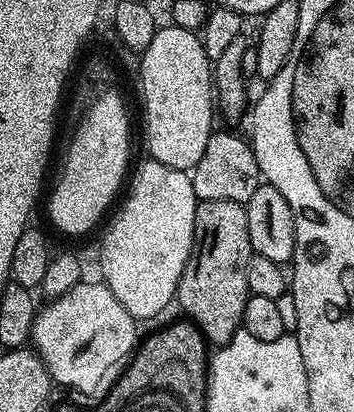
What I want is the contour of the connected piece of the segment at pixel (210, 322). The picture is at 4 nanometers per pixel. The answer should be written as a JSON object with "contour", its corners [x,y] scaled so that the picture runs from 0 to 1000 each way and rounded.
{"contour":[[[559,488],[551,498],[551,585],[540,621],[506,677],[500,738],[517,745],[514,765],[573,803],[576,825],[607,840],[644,835],[664,806],[686,794],[692,733],[703,716],[703,626],[712,619],[703,587],[703,539],[695,502],[669,490]]]}

